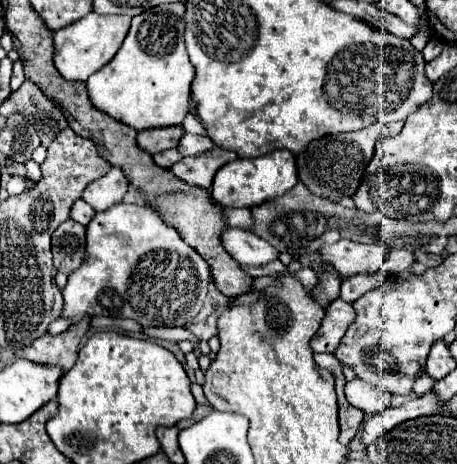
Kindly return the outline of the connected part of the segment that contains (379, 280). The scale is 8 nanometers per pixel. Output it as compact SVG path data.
M357 274L351 278L345 278L341 282L341 298L345 302L355 302L357 298L361 298L365 292L375 290L383 284L383 274Z

